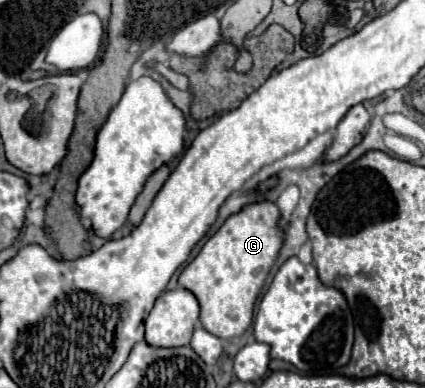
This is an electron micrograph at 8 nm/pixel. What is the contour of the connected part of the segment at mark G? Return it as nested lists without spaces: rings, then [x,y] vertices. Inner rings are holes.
[[[268,199],[244,205],[204,243],[202,251],[180,273],[178,283],[196,295],[202,309],[200,323],[206,331],[218,335],[220,339],[230,339],[248,329],[254,301],[278,257],[282,243],[284,229],[280,227],[280,209]]]

